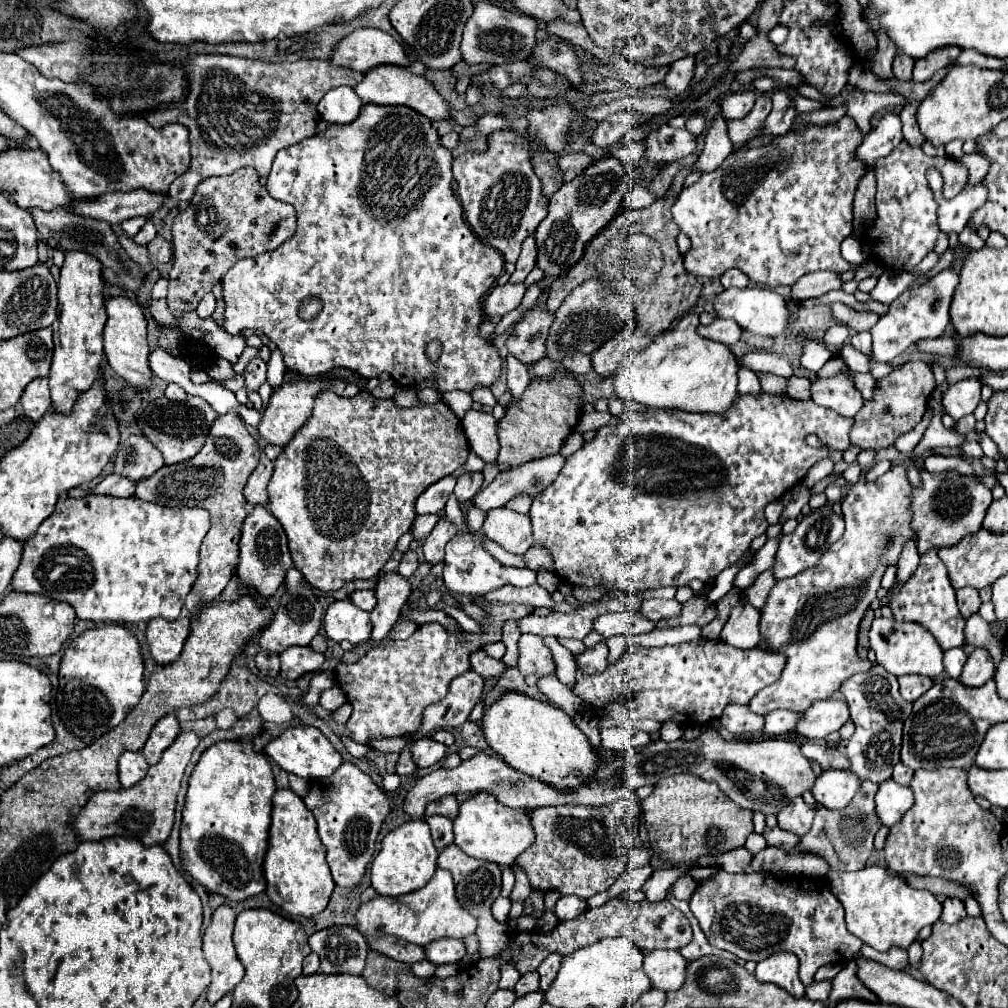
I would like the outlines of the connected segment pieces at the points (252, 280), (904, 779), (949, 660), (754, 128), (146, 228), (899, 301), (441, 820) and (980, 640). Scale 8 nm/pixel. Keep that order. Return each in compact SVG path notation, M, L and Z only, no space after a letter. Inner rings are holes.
M365 103L361 107L359 117L353 123L347 125L329 125L321 135L315 135L307 141L301 141L297 145L291 145L287 149L281 149L273 161L273 169L267 179L267 191L273 199L291 203L297 211L297 231L293 237L289 237L279 249L271 253L263 253L251 259L239 261L233 269L227 271L227 275L221 279L225 289L225 331L227 333L239 333L243 329L255 329L265 333L271 341L277 343L277 347L283 353L283 361L291 371L301 373L303 377L317 377L319 373L325 373L335 367L345 367L351 371L357 371L361 377L371 379L379 377L379 373L389 373L401 387L411 387L415 383L421 383L431 373L437 375L437 391L471 391L477 385L493 385L501 373L501 359L491 343L487 339L479 337L479 325L483 323L483 309L481 301L483 295L495 285L497 277L503 271L503 257L497 249L481 243L471 227L467 225L463 217L463 209L459 205L459 199L451 187L453 173L451 173L451 153L441 145L441 139L437 131L433 129L431 121L417 113L411 107L387 107L387 105L373 105ZM315 295L323 301L323 311L313 321L303 321L297 317L297 307L303 297ZM429 341L441 341L443 351L435 363L427 357L427 343Z
M899 763L899 765L895 765L891 779L893 779L895 783L899 783L899 785L909 785L911 777L913 777L913 771L911 771L909 767L905 767L903 763Z
M955 647L955 649L951 649L951 651L945 651L945 655L943 655L945 673L947 673L949 677L957 679L957 677L961 675L961 669L963 669L965 661L967 661L967 655L965 655L965 651L963 651L961 647Z
M765 93L757 95L755 107L751 109L751 113L747 113L747 117L735 119L735 121L727 121L731 143L735 147L741 147L749 139L761 135L761 131L765 129L765 119L767 119L769 113L771 113L771 97L765 95Z
M147 221L147 223L141 227L141 231L133 237L133 241L137 241L139 245L147 245L153 237L155 237L155 225L153 225L151 221Z
M947 267L941 273L937 273L935 277L931 277L927 283L903 291L901 297L897 297L889 305L889 311L871 329L871 335L873 335L873 359L881 361L881 363L889 363L919 339L941 337L945 327L951 321L949 307L951 307L953 291L955 291L957 283L959 283L959 271L955 267Z
M431 815L425 819L431 827L431 837L433 837L433 843L437 847L437 851L441 851L443 847L451 845L453 843L453 823L449 817L441 817L441 815Z
M977 613L967 619L967 625L965 625L965 643L973 645L973 647L987 647L991 651L995 663L1001 659L1001 653L1003 653L1001 643L997 643L993 639L989 623L985 623Z

